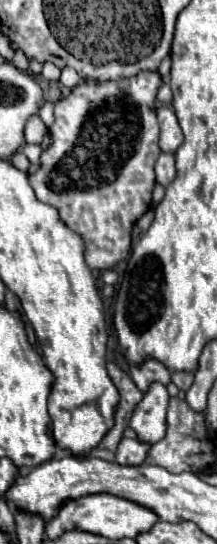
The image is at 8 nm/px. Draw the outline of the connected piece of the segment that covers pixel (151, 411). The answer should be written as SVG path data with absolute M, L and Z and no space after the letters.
M154 383L144 399L138 403L130 427L136 431L138 441L156 443L166 435L166 409L170 395L162 383Z

